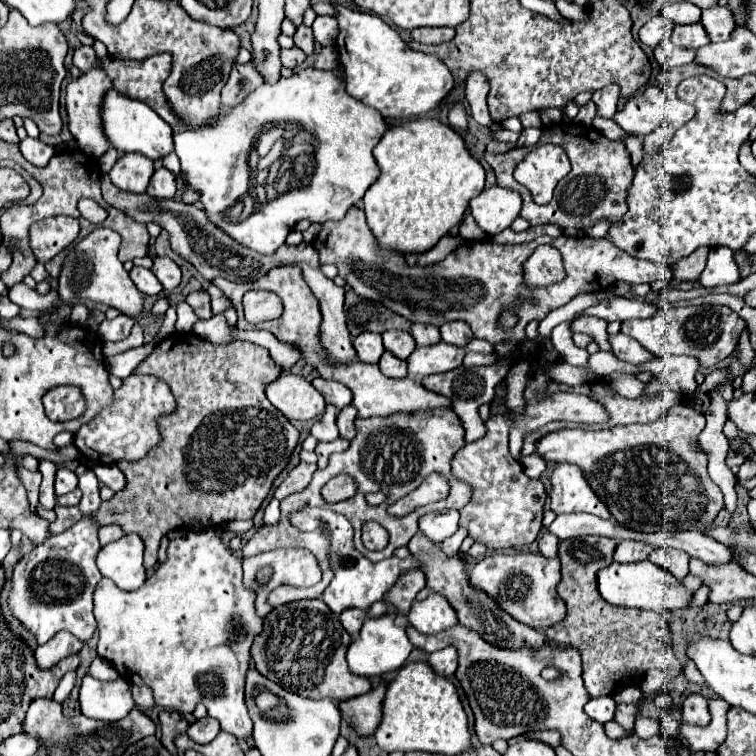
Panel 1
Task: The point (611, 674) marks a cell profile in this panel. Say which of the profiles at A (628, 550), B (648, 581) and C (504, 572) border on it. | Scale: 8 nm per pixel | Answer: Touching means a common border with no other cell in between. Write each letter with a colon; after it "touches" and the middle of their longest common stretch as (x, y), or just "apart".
A: touches (614, 550)
B: touches (610, 603)
C: touches (560, 578)

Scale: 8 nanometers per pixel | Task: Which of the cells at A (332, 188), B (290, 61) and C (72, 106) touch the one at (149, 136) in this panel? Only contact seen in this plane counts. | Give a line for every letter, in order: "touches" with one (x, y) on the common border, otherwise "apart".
A: touches (173, 140)
B: apart
C: touches (101, 120)

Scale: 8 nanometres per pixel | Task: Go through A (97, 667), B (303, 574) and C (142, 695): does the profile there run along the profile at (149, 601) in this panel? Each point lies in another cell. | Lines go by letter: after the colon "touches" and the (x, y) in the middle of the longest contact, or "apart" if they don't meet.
A: touches (110, 664)
B: touches (242, 576)
C: touches (149, 689)

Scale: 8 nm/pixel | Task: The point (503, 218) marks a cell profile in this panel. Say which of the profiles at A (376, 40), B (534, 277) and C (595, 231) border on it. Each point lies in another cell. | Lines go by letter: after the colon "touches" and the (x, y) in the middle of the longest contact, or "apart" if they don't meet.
A: apart
B: apart
C: apart

